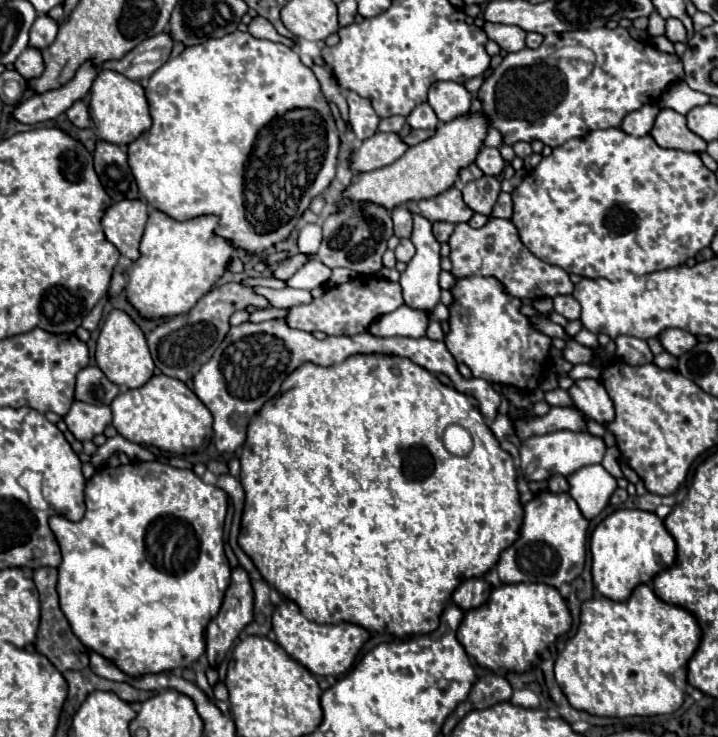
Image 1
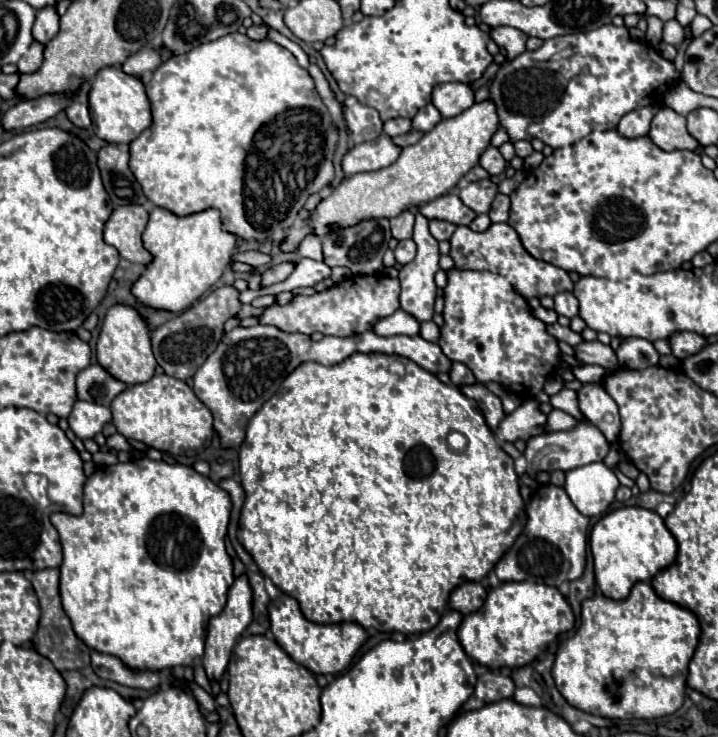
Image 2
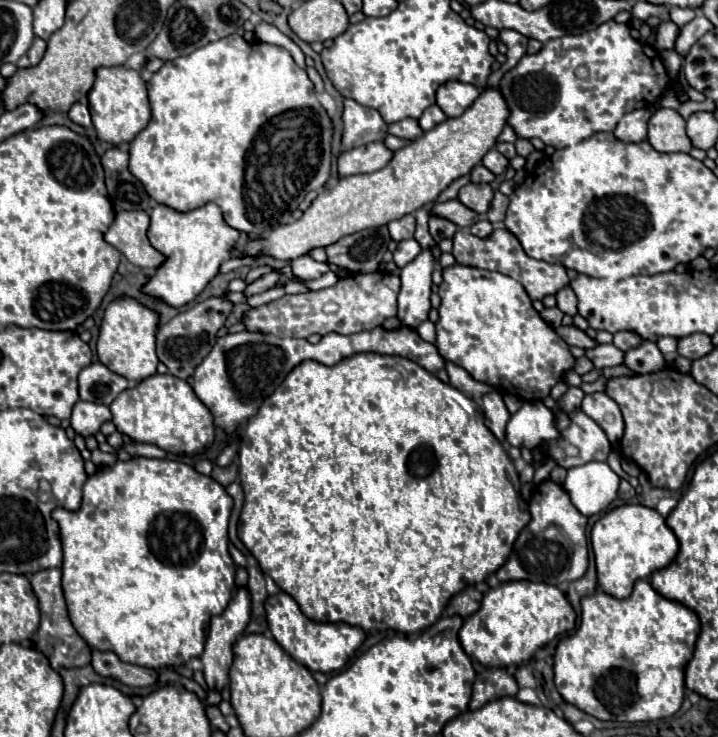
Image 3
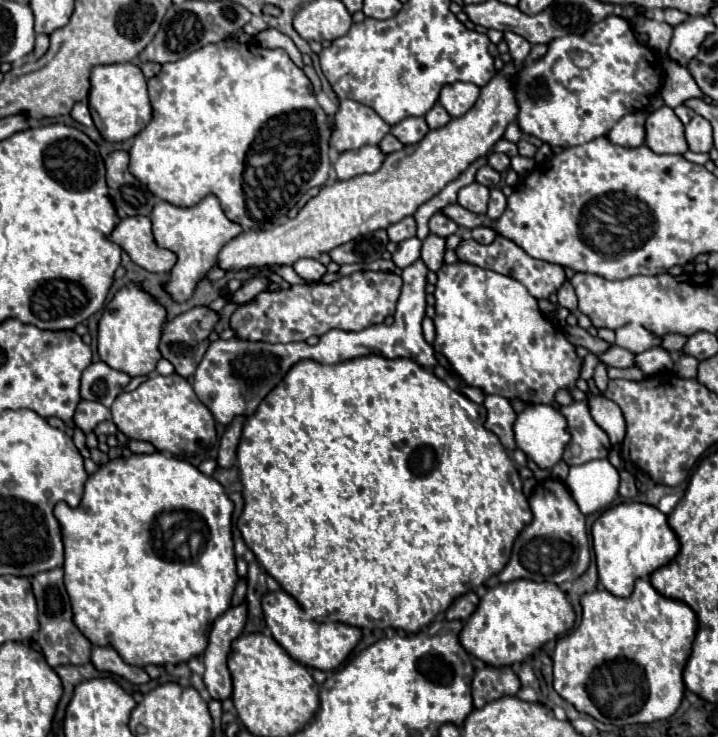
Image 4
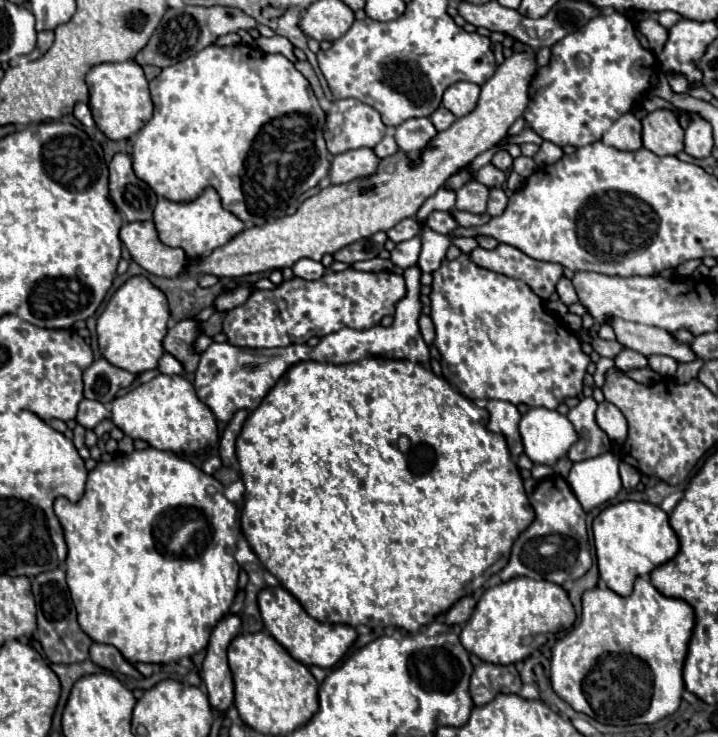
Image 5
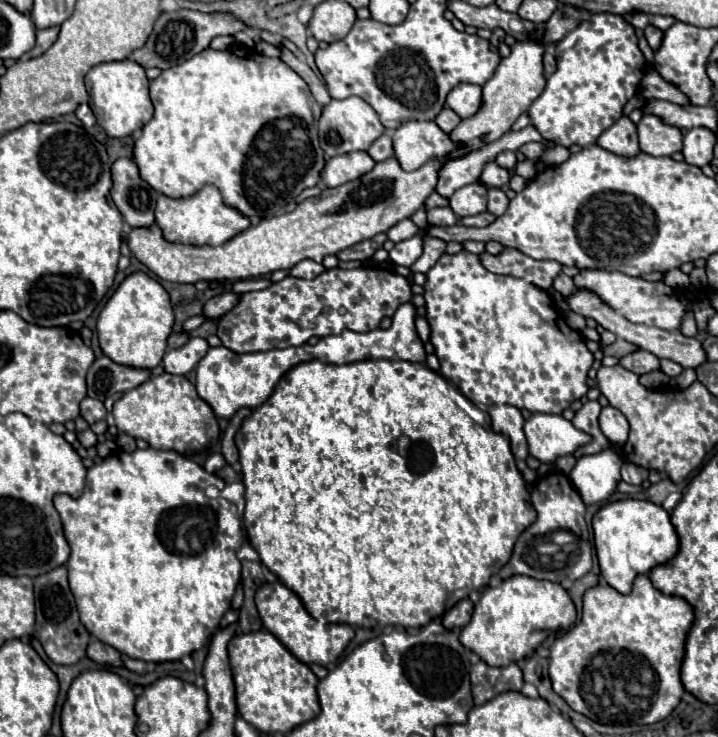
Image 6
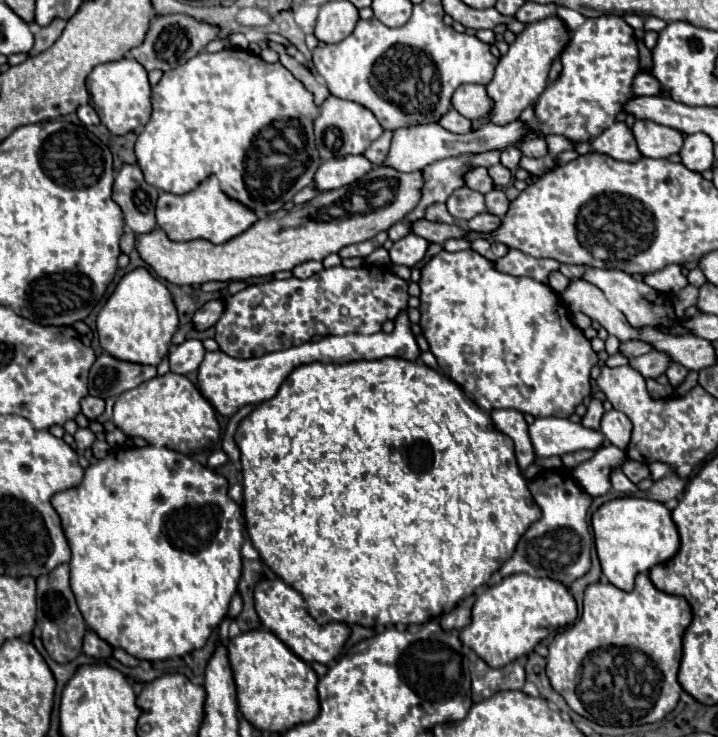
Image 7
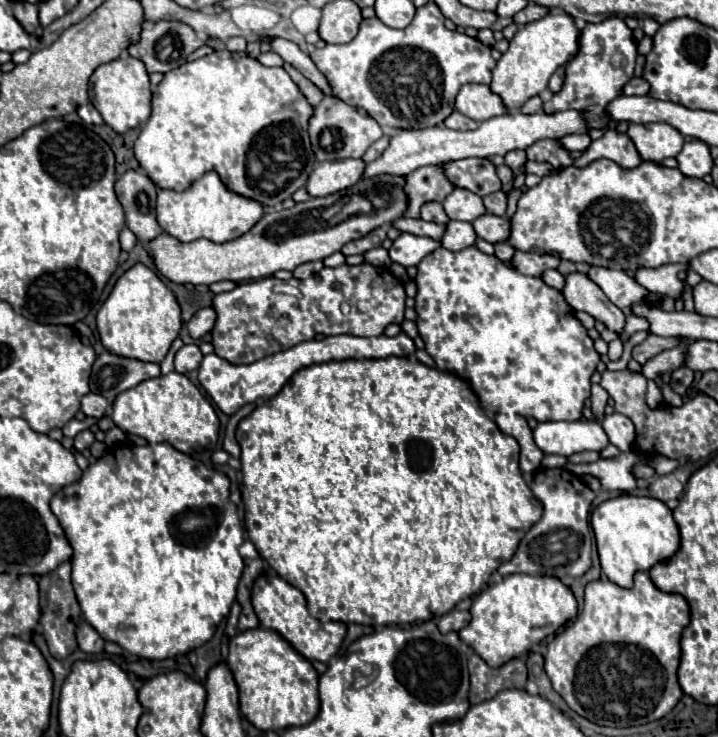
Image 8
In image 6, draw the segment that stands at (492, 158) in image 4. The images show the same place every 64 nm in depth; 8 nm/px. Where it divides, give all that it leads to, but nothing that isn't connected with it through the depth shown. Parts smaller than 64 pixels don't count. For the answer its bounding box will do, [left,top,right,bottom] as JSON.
[496,150,518,172]

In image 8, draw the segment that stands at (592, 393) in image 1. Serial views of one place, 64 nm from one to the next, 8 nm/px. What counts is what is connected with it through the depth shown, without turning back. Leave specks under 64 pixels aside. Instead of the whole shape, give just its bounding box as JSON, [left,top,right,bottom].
[602,414,636,452]

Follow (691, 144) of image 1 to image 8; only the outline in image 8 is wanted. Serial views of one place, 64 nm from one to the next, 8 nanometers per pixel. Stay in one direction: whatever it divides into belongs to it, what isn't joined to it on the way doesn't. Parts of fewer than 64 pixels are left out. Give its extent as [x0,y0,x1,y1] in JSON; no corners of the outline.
[626,124,684,162]

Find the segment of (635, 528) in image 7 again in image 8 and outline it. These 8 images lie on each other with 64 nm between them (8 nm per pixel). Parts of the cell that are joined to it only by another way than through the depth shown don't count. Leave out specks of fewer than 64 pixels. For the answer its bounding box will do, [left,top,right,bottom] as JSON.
[590,494,680,588]

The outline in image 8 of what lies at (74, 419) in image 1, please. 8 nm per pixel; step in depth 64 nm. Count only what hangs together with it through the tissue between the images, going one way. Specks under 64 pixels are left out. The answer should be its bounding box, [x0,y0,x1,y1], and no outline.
[82,392,110,418]

